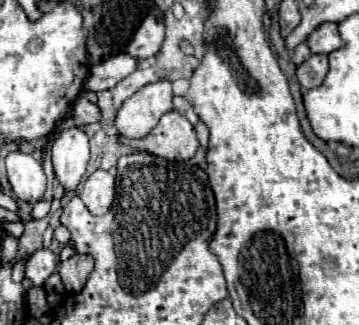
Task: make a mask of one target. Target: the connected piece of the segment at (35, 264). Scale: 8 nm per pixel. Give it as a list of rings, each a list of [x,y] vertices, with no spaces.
[[[35,250],[27,262],[25,262],[25,276],[33,282],[33,286],[43,286],[43,280],[47,280],[47,276],[51,276],[51,272],[57,270],[57,256],[47,250]]]

